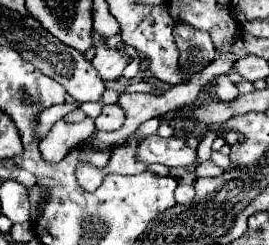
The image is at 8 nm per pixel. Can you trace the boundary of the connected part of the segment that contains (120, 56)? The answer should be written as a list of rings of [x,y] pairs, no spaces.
[[[94,33],[94,45],[96,45],[96,57],[92,59],[92,65],[100,73],[100,77],[104,81],[120,77],[120,71],[124,71],[124,67],[128,65],[126,57],[124,57],[126,53],[118,51],[118,49],[106,49],[102,45],[102,37],[96,33]]]

